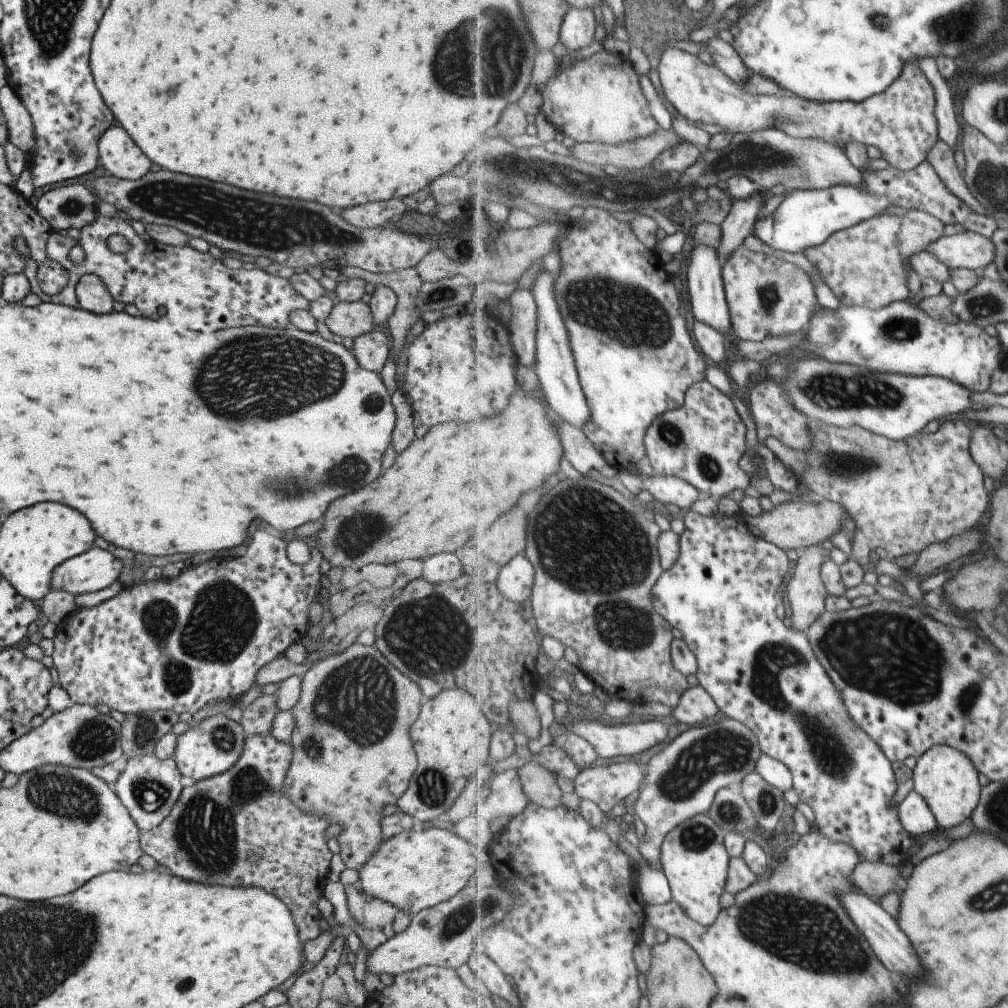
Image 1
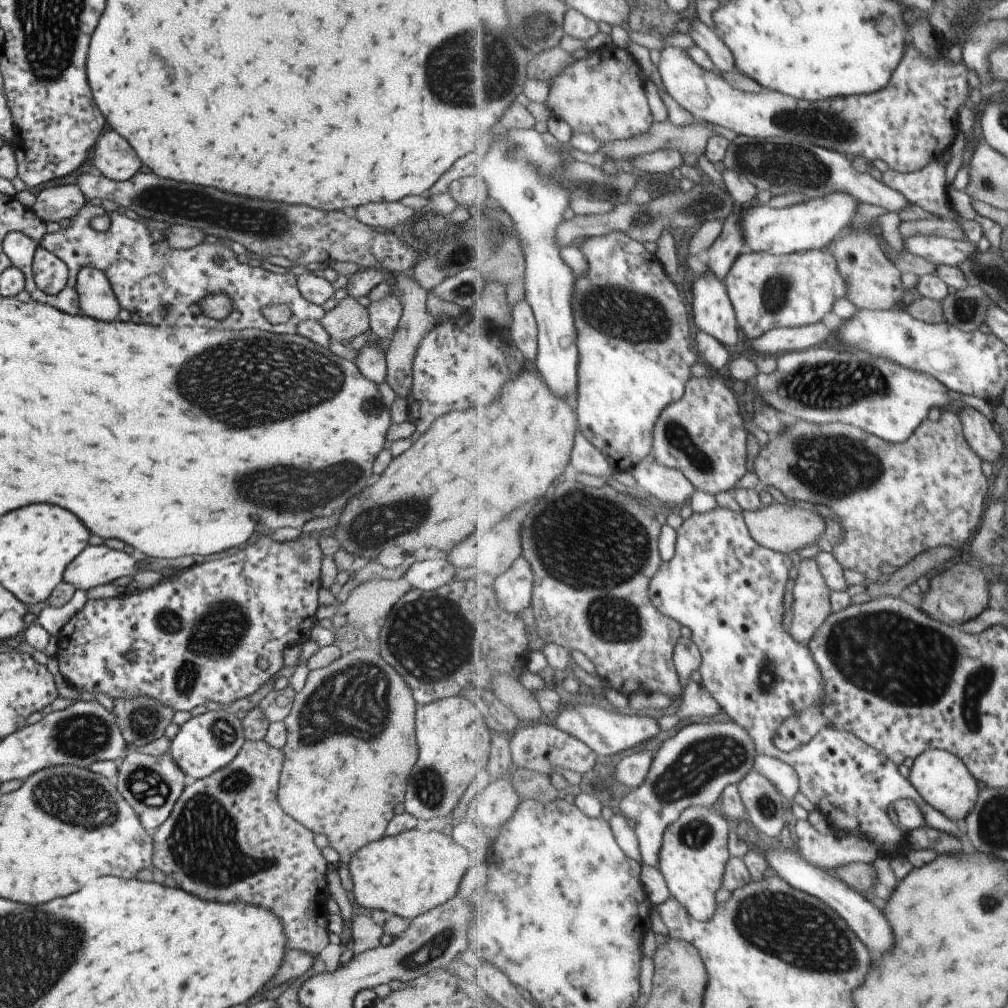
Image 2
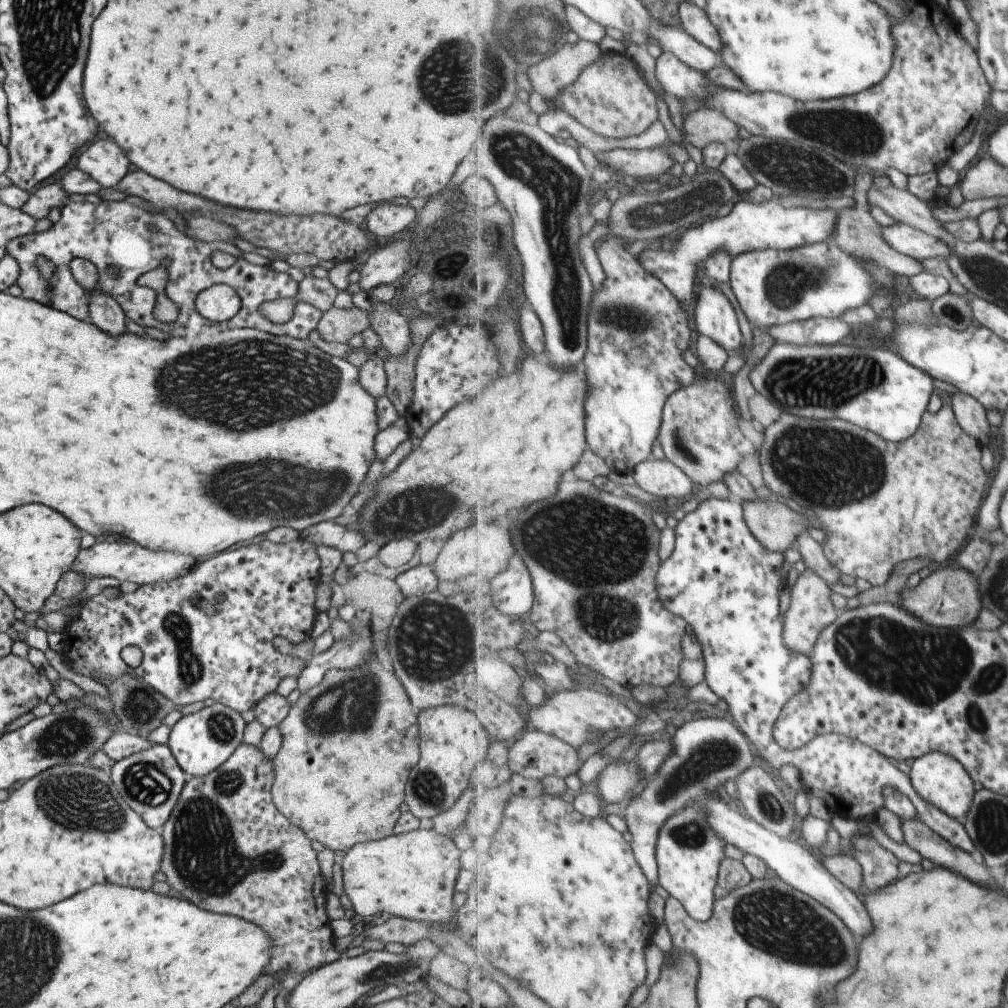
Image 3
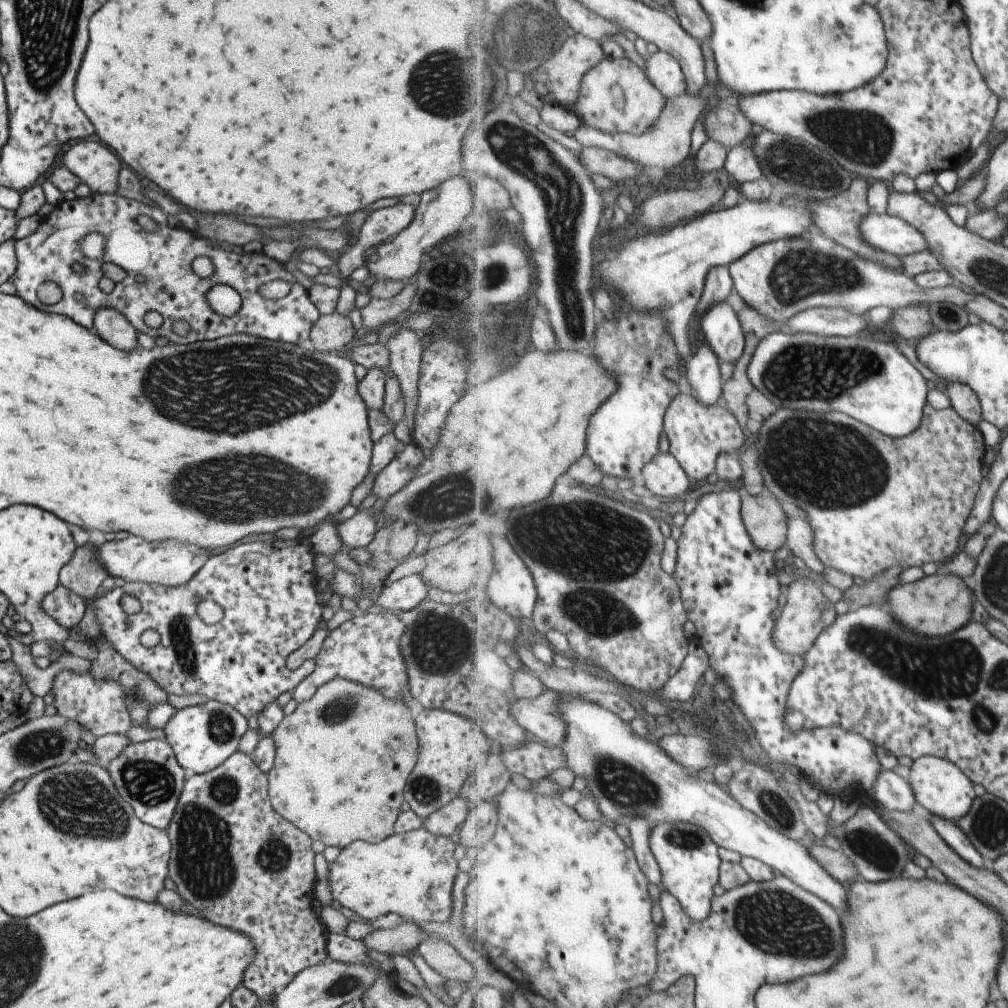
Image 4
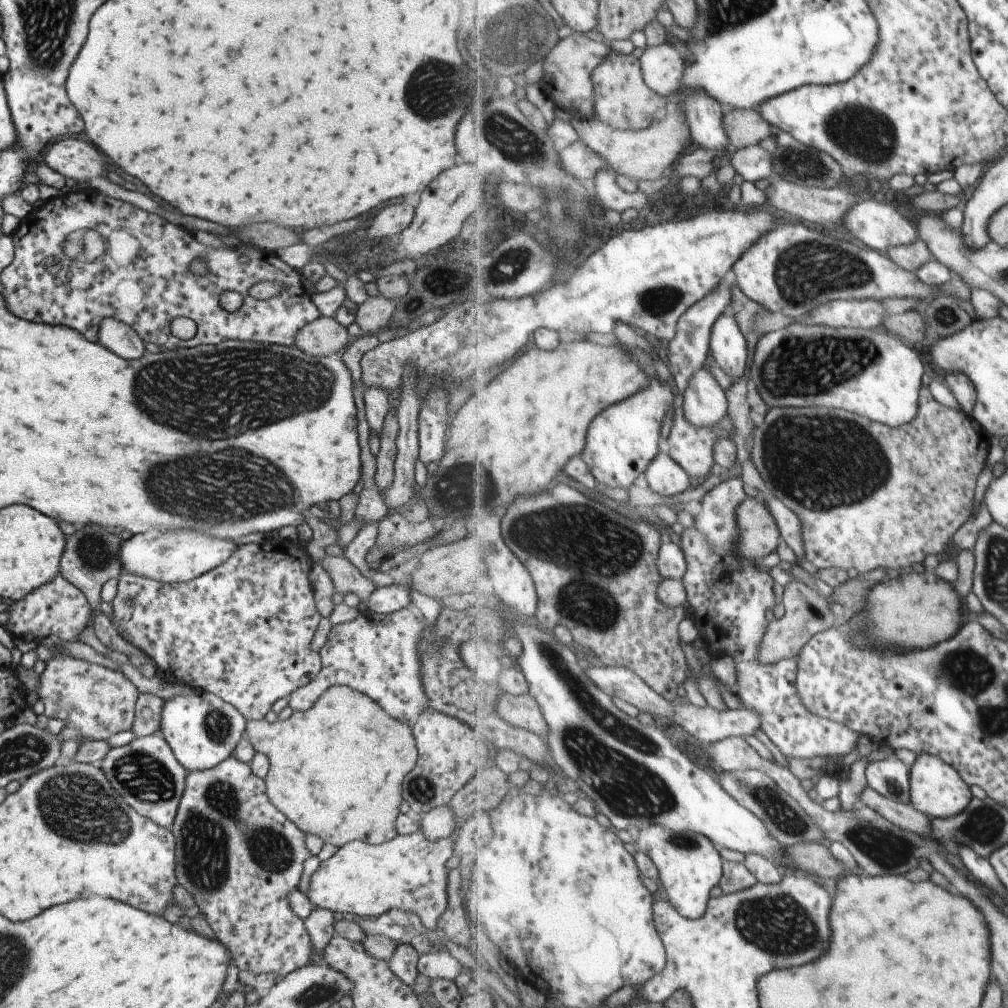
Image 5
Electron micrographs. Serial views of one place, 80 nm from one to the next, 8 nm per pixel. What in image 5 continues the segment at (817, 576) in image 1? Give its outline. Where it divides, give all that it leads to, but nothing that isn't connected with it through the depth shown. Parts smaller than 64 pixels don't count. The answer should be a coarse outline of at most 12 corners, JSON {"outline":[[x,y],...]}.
{"outline":[[804,582],[784,586],[760,659],[798,658],[837,625],[829,600]]}

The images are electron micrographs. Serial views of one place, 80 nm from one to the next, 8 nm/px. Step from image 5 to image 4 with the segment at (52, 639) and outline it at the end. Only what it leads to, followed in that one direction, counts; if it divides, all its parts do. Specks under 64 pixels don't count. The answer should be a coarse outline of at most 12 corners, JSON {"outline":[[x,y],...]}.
{"outline":[[59,584],[41,608],[60,627],[77,626],[85,612],[81,598]]}

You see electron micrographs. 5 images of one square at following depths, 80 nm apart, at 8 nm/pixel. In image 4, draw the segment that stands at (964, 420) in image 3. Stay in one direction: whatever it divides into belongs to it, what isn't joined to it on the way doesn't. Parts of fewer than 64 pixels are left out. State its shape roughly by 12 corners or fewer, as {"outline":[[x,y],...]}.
{"outline":[[963,382],[948,384],[957,414],[977,427],[984,420],[980,398]]}

